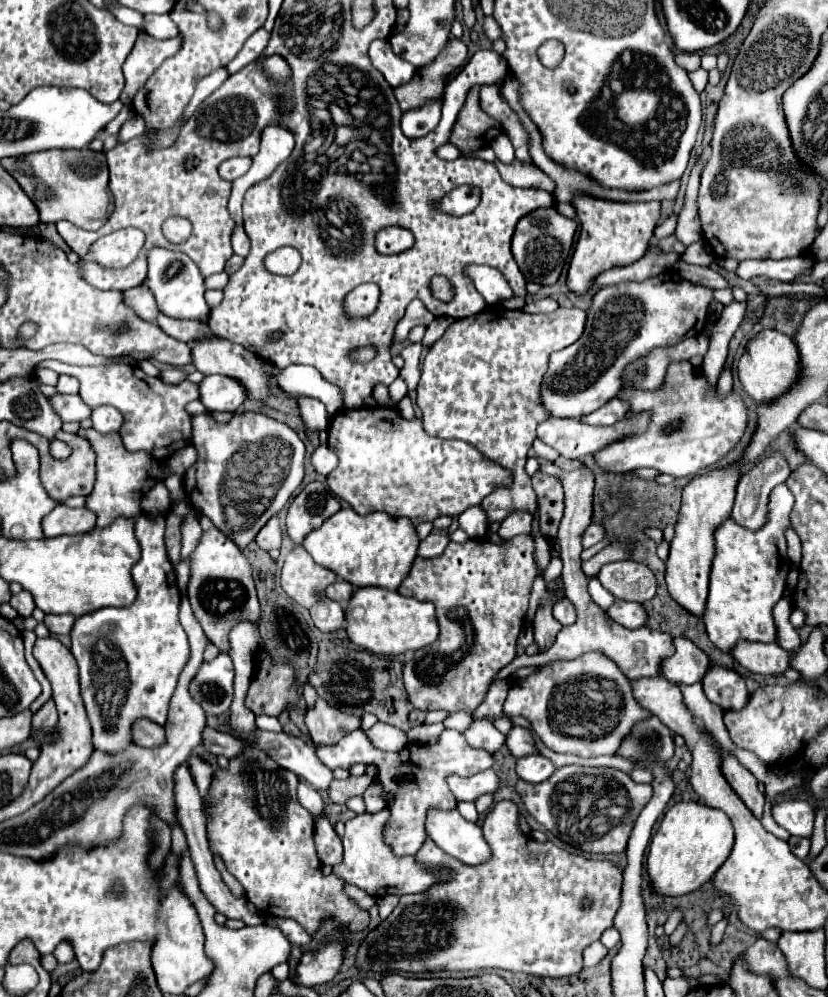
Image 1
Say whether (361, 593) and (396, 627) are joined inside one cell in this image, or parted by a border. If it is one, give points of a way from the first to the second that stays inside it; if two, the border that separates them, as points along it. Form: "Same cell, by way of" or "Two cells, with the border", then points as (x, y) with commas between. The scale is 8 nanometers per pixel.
Same cell, by way of (378, 603), (384, 625)

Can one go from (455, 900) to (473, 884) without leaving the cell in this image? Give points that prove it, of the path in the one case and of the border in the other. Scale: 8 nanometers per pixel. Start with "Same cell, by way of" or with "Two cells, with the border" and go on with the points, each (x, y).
Same cell, by way of (454, 891)

